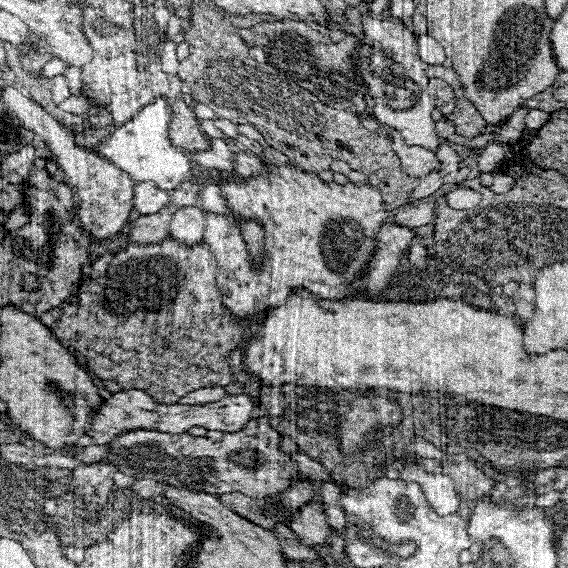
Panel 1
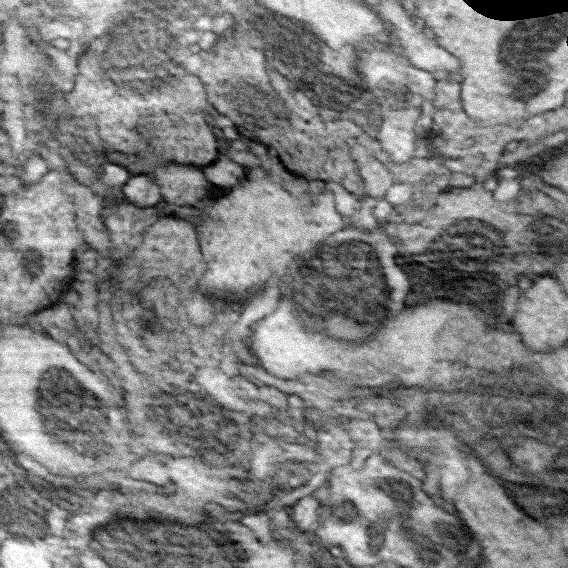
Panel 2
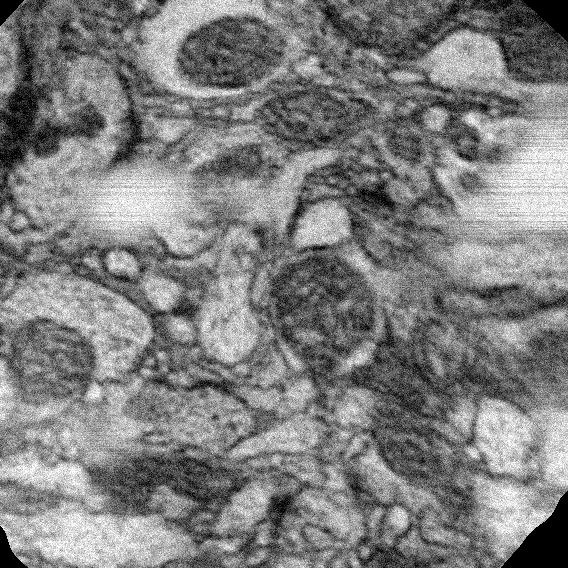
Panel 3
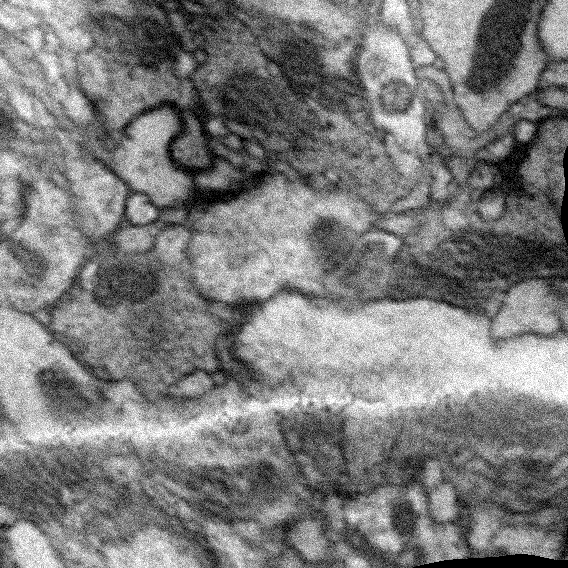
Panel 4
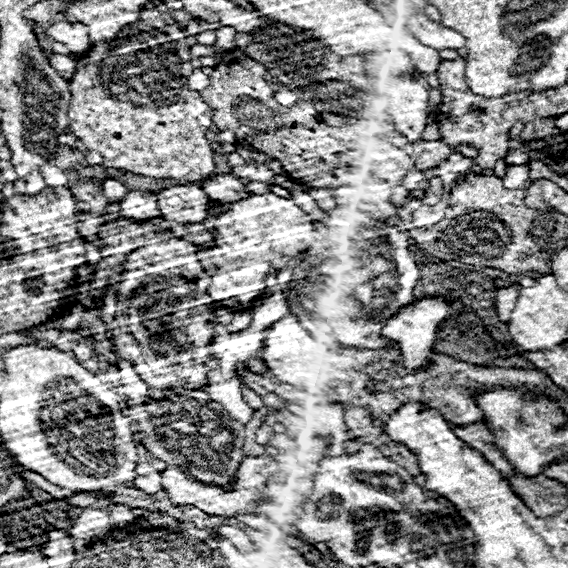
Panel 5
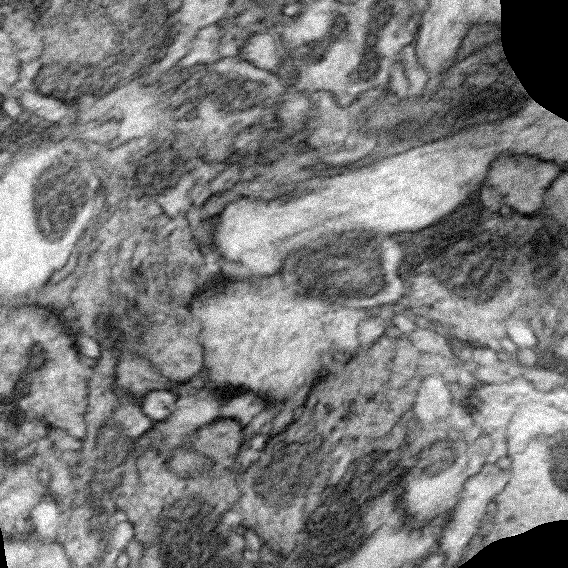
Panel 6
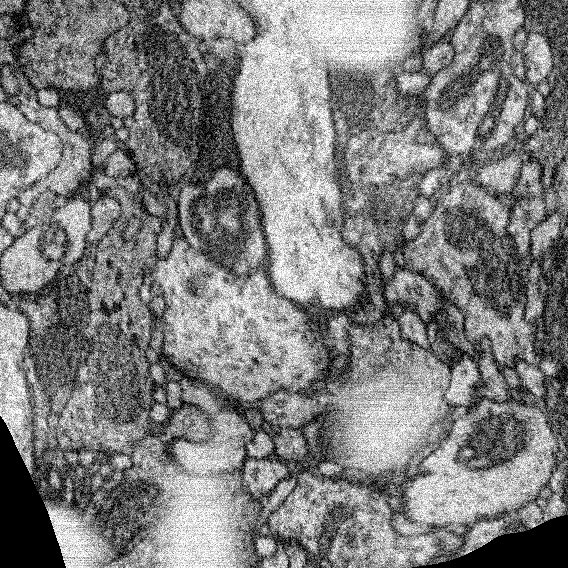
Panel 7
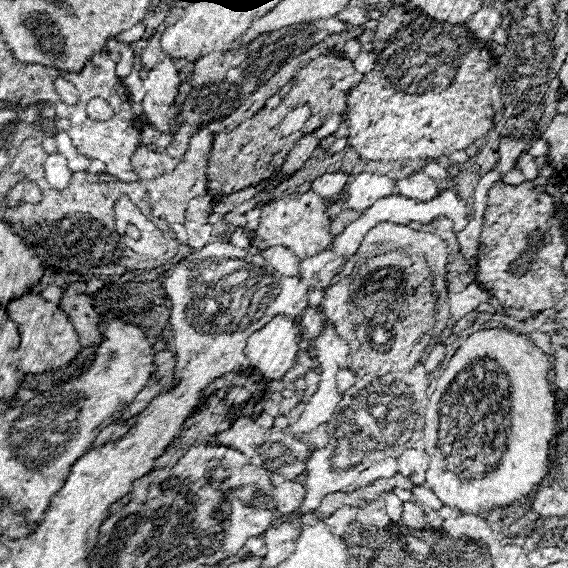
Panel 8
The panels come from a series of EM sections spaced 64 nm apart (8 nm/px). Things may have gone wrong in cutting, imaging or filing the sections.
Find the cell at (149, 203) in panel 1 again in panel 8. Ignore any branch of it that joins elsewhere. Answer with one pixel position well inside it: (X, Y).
(420, 187)

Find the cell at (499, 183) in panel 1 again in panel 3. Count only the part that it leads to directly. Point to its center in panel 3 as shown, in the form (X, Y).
(398, 520)

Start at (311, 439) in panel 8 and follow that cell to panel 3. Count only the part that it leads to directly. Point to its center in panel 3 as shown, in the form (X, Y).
(357, 140)

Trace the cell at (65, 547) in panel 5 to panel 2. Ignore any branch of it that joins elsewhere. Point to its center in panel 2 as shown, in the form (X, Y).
(56, 518)

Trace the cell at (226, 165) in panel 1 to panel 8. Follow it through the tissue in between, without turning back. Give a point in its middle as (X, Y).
(328, 185)

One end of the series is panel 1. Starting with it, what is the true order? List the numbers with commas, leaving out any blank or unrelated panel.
1, 4, 7, 6, 2, 5, 3, 8

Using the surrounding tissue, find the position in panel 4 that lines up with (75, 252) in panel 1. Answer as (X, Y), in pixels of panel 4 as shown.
(69, 254)

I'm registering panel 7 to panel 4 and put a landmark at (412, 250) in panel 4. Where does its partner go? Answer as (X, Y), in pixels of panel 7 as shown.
(188, 168)

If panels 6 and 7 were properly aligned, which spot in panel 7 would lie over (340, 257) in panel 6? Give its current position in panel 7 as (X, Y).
(243, 220)

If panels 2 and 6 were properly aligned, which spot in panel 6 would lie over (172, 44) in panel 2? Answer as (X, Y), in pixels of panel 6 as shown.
(222, 536)

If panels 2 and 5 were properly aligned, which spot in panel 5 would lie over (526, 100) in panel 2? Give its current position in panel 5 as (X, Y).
(528, 76)

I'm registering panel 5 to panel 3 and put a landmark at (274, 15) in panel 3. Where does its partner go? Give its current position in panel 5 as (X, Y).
(88, 492)

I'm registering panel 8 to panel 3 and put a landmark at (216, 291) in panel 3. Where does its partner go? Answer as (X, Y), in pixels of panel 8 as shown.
(326, 229)

